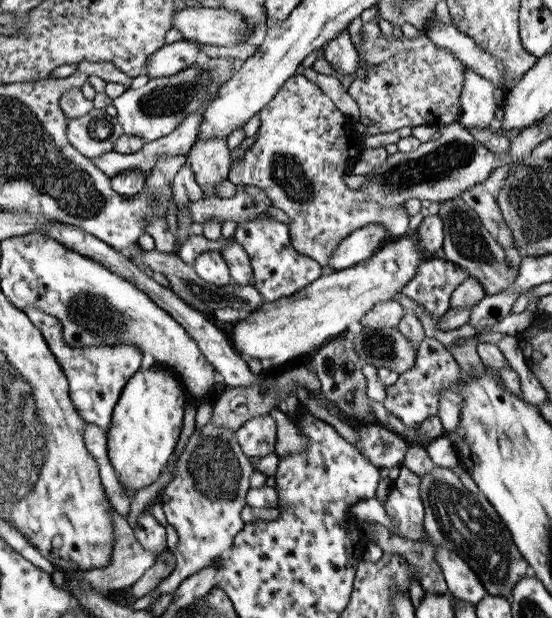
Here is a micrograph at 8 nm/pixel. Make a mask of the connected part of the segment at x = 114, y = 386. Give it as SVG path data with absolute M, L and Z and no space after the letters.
M36 306L26 308L26 315L34 326L39 328L57 361L64 368L69 379L69 394L74 408L87 425L99 426L107 435L111 429L112 417L120 393L129 378L142 367L142 351L134 344L114 344L114 346L96 346L93 349L75 349L65 343L64 327L57 316L50 315Z

